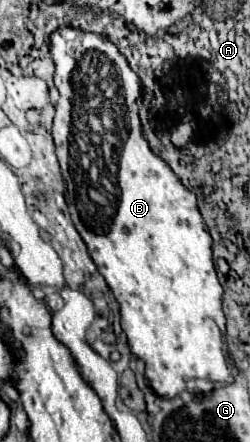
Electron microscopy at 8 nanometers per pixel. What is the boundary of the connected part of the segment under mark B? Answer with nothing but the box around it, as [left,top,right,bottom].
[49,27,233,397]

